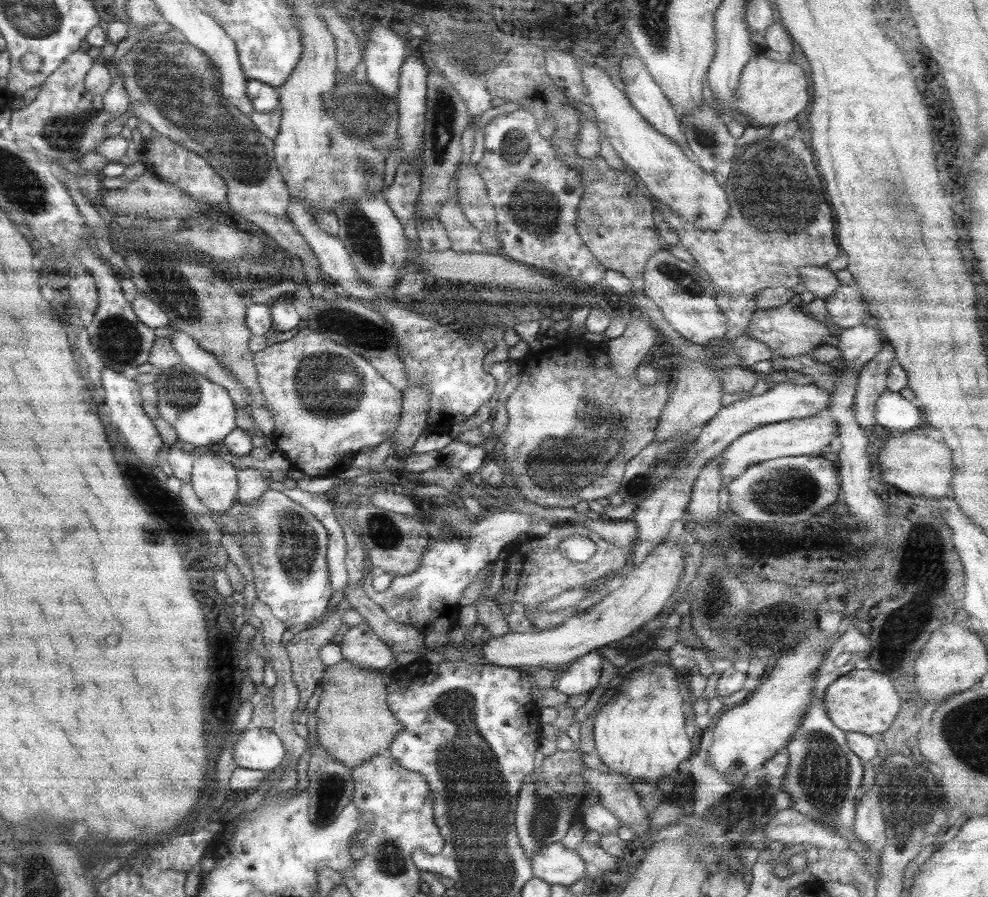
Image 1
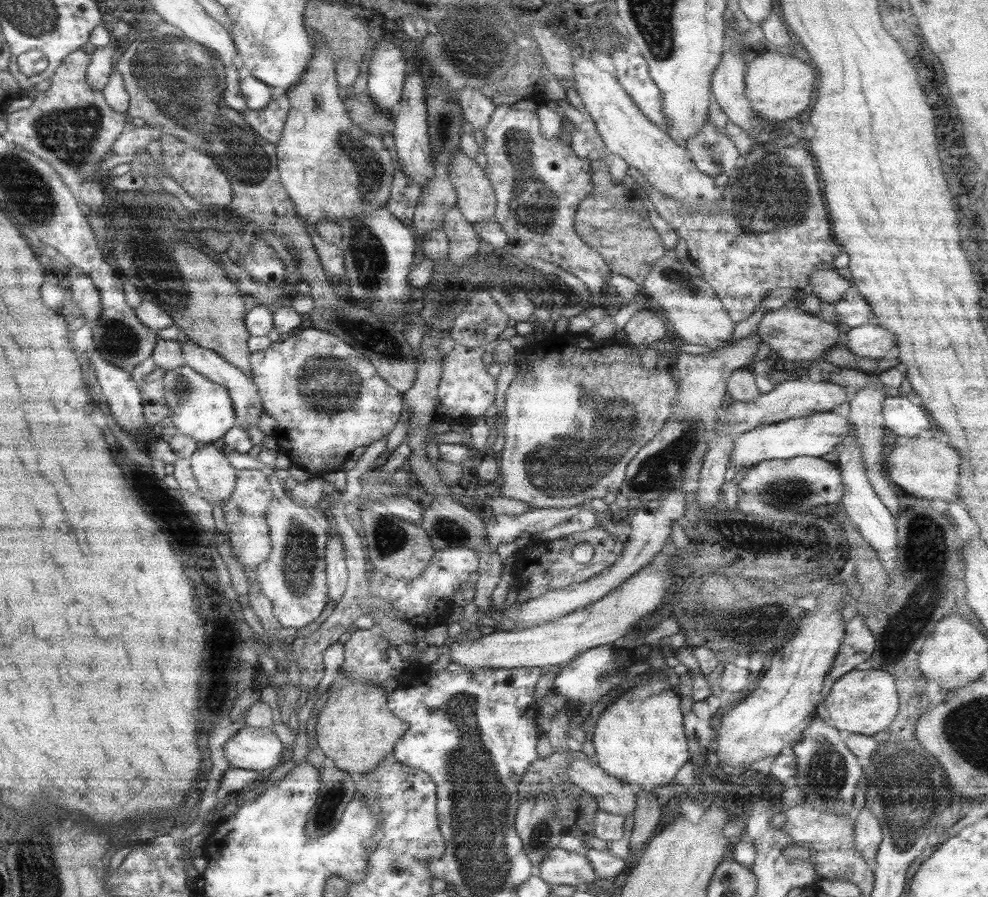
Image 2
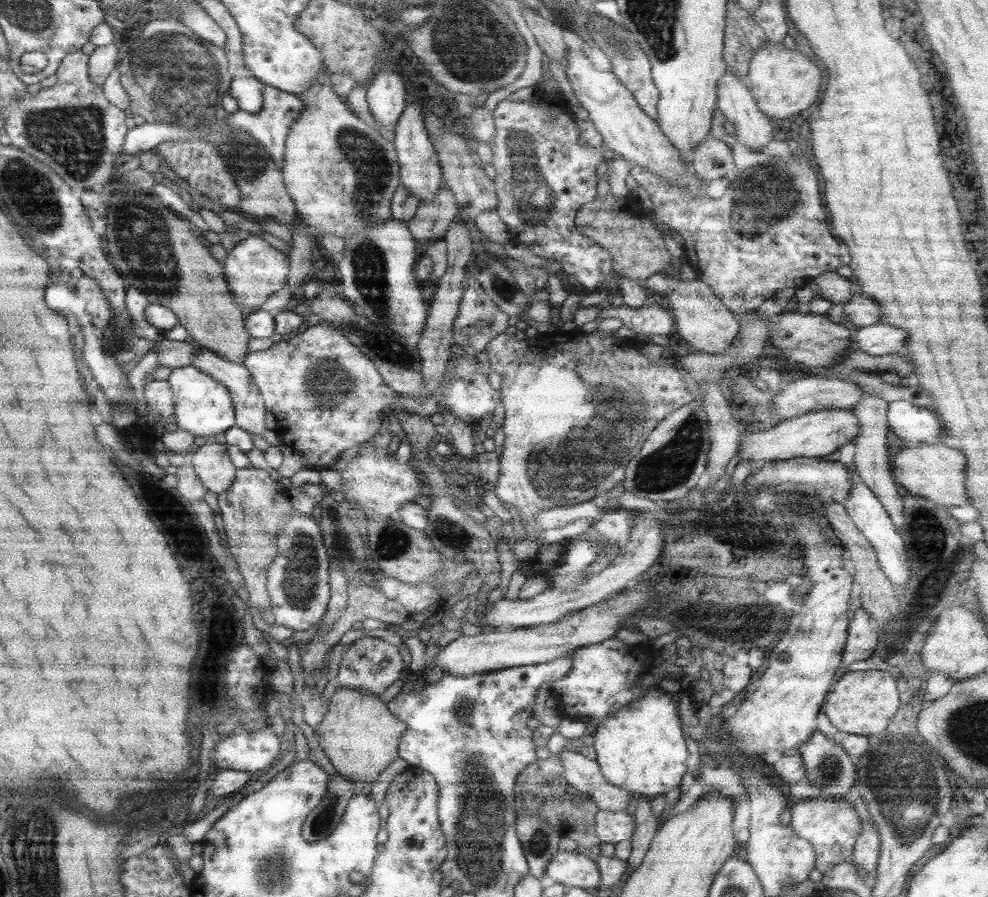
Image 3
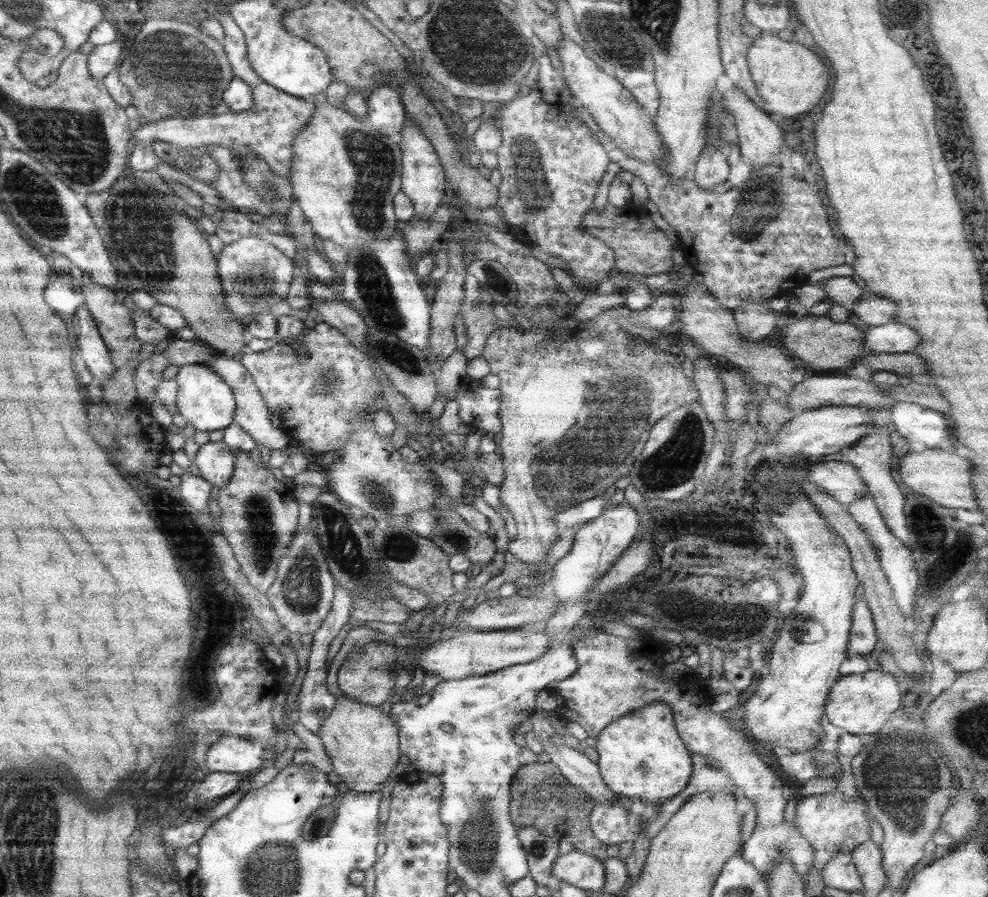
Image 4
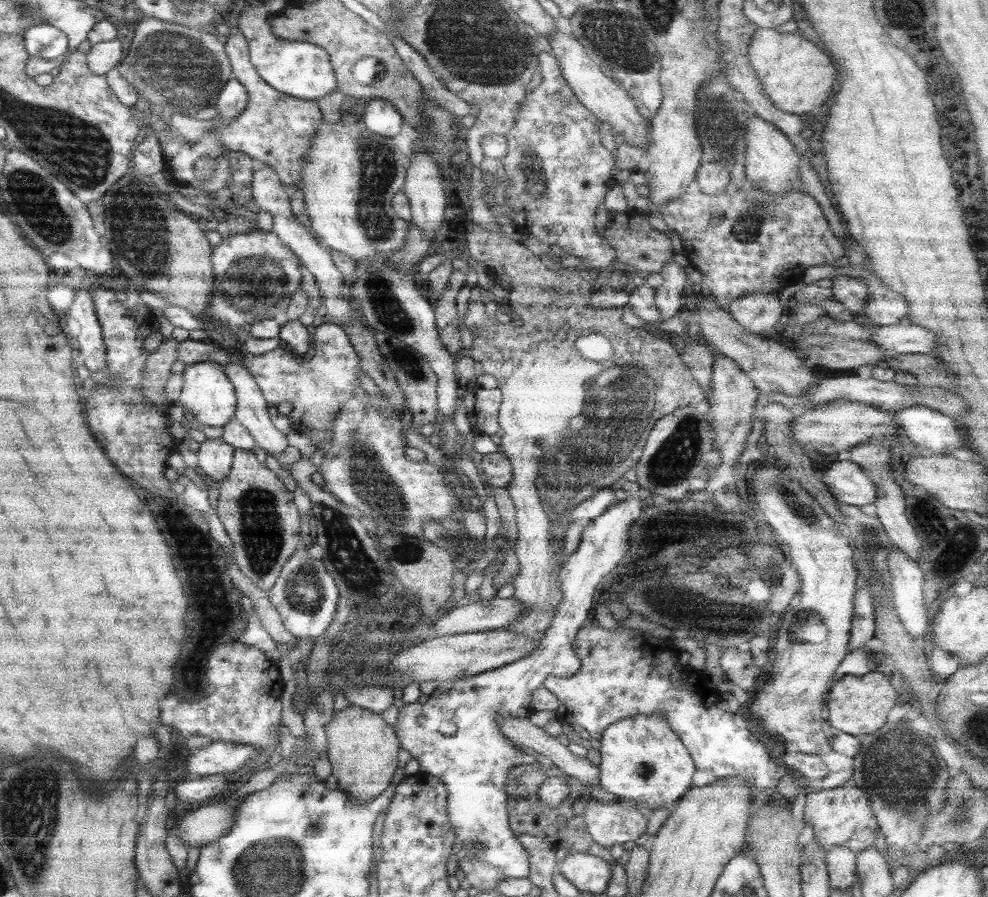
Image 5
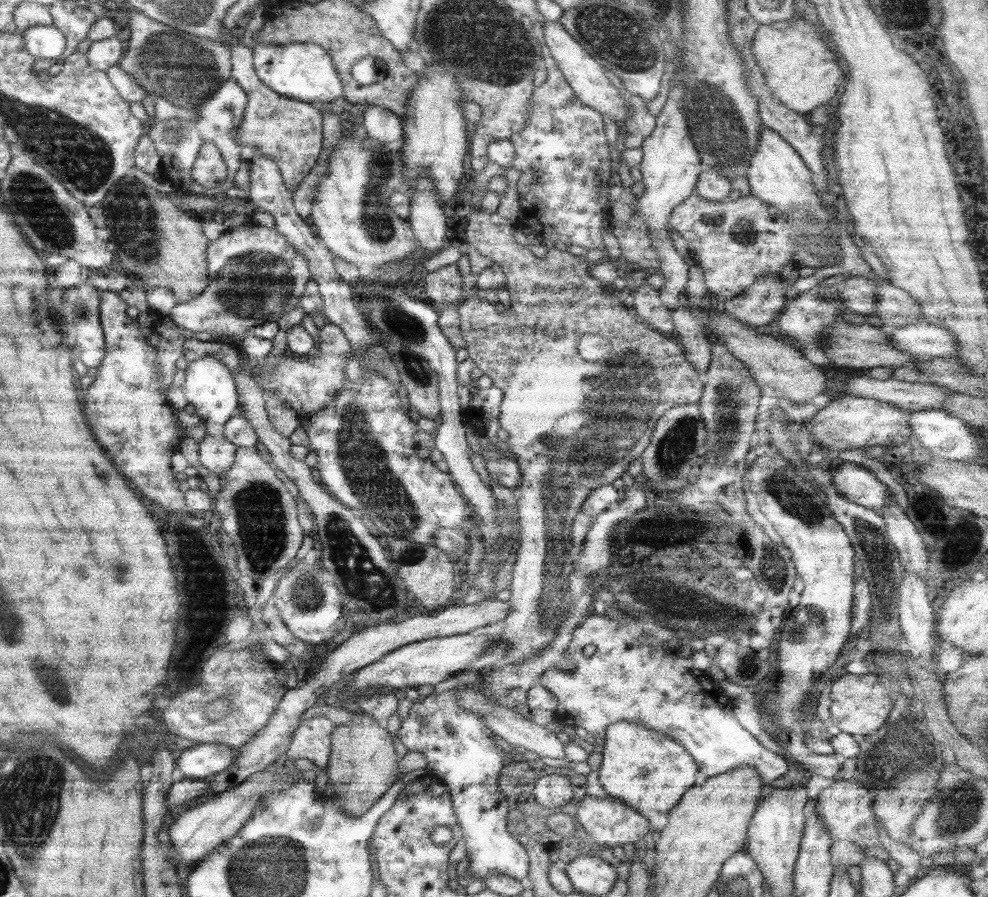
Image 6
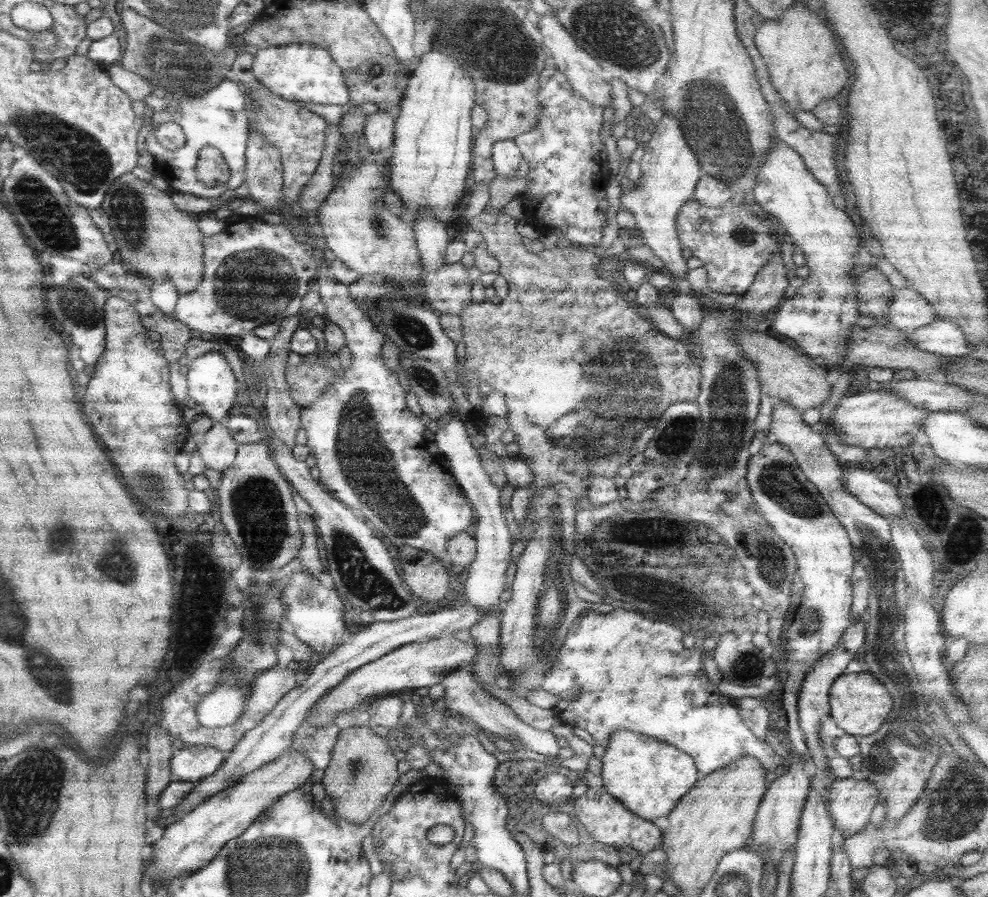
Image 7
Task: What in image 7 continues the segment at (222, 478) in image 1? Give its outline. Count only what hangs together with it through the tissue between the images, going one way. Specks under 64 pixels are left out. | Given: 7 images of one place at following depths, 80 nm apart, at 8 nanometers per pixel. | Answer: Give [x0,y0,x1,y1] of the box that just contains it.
[196,423,236,472]

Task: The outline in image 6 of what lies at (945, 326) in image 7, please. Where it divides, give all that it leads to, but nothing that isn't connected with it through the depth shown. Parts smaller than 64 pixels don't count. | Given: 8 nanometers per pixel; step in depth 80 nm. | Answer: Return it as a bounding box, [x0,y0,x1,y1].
[887,320,956,360]

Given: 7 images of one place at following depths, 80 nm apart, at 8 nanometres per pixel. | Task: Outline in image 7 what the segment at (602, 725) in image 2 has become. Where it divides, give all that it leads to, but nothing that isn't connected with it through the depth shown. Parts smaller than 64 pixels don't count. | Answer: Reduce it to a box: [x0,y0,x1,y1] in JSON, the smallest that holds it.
[600,732,698,821]

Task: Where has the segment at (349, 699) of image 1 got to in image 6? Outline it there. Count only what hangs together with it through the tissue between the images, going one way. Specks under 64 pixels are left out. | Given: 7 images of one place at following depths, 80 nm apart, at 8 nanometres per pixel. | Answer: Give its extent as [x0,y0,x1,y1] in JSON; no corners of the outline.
[326,712,397,816]

